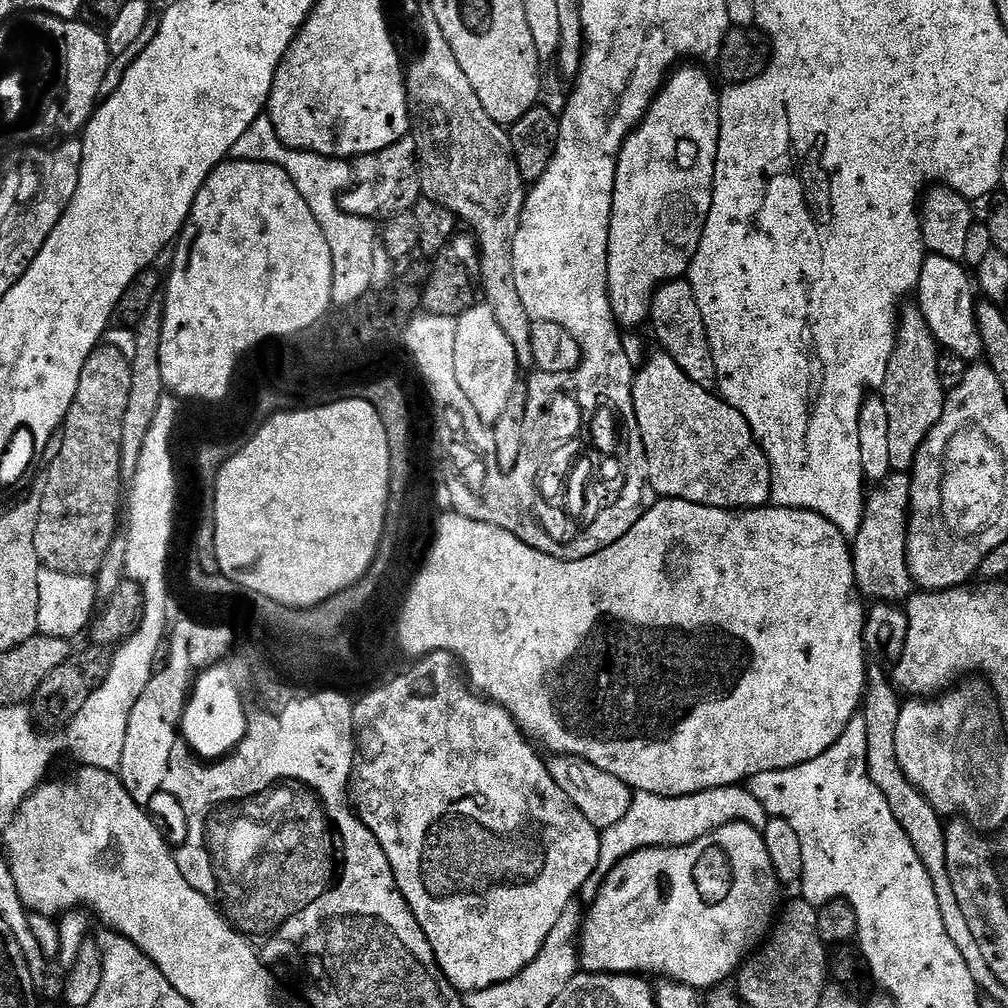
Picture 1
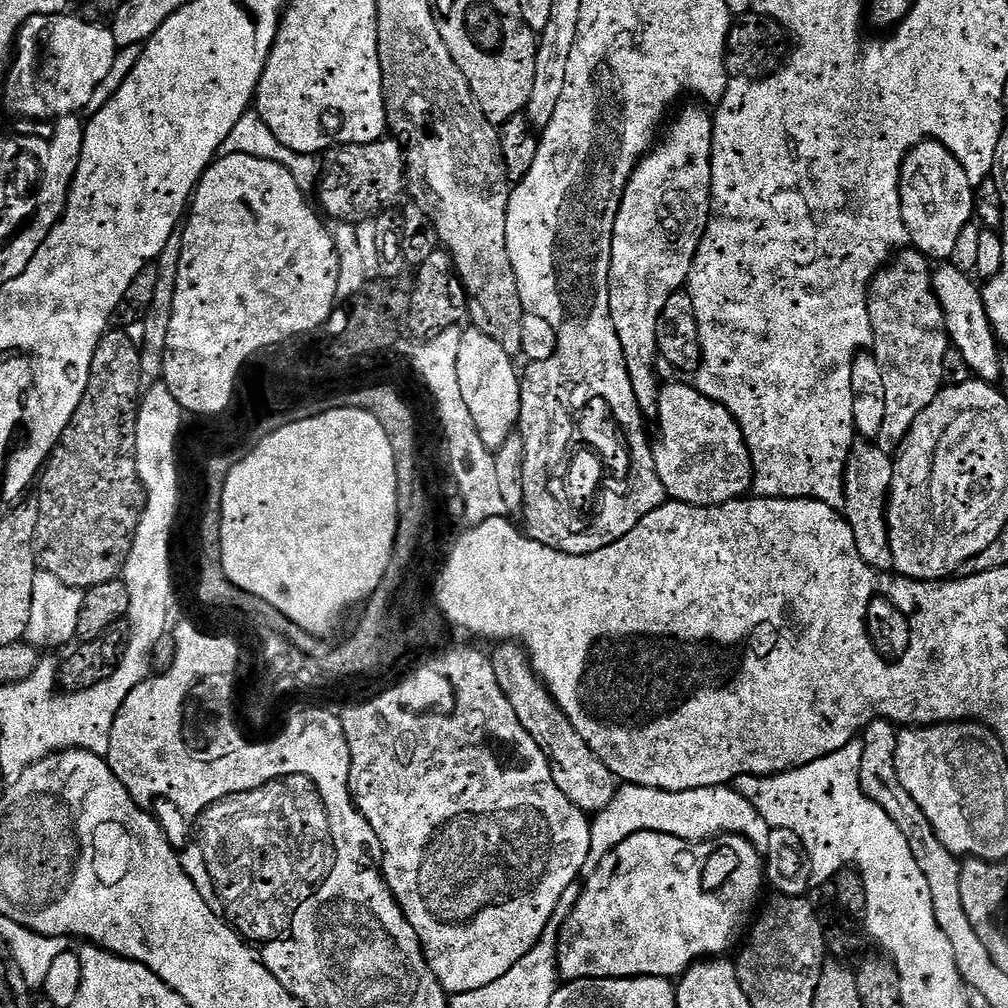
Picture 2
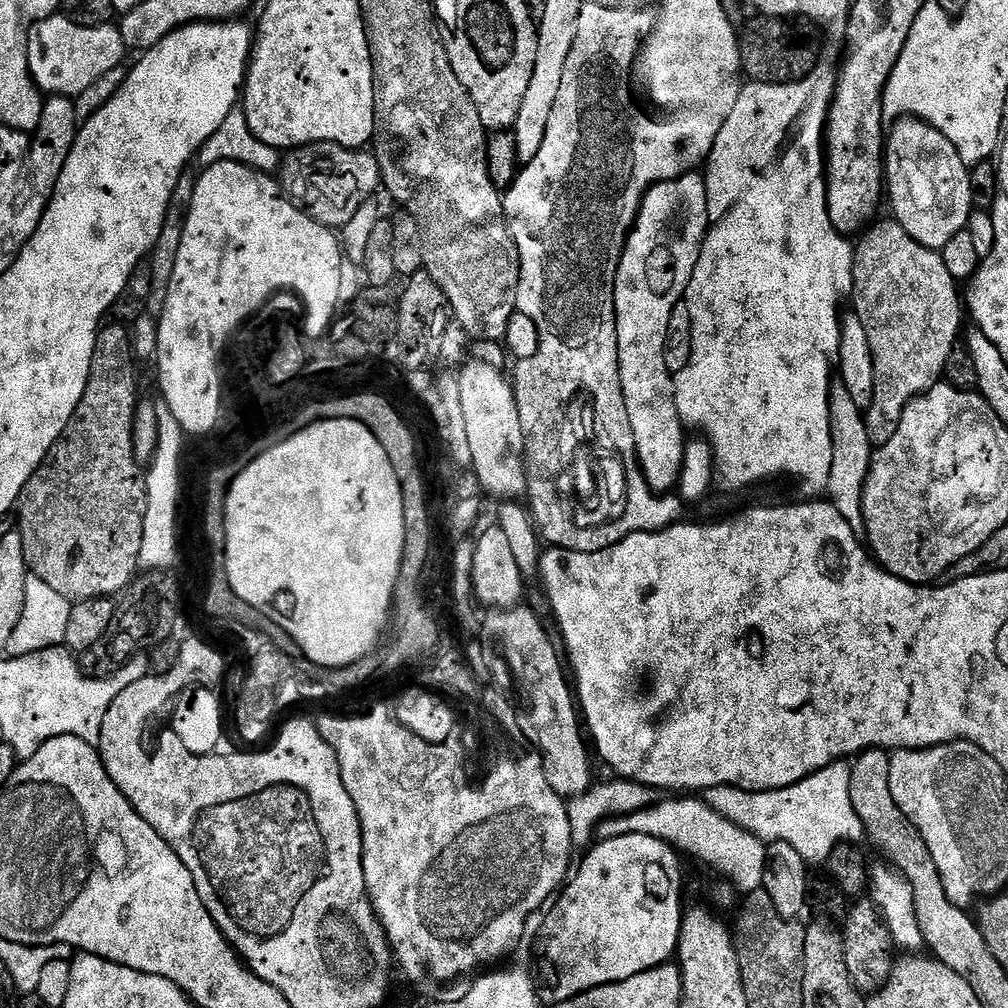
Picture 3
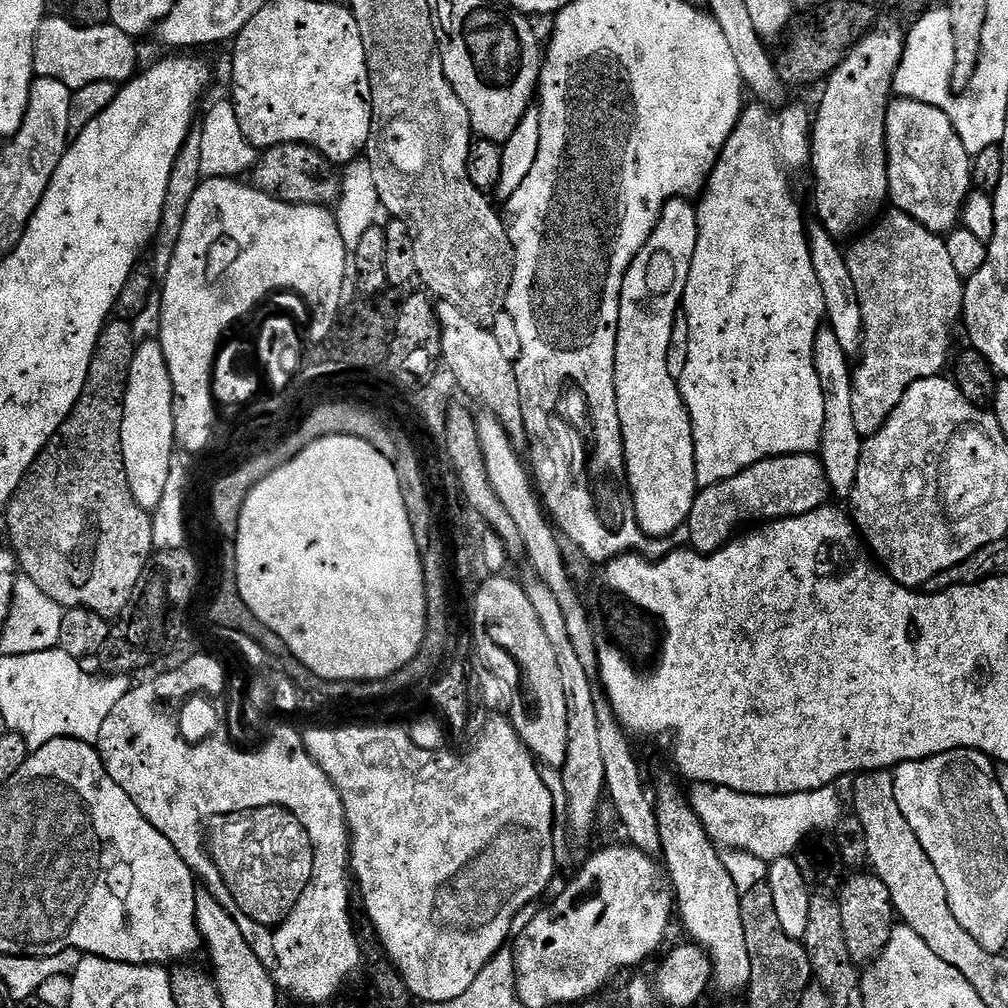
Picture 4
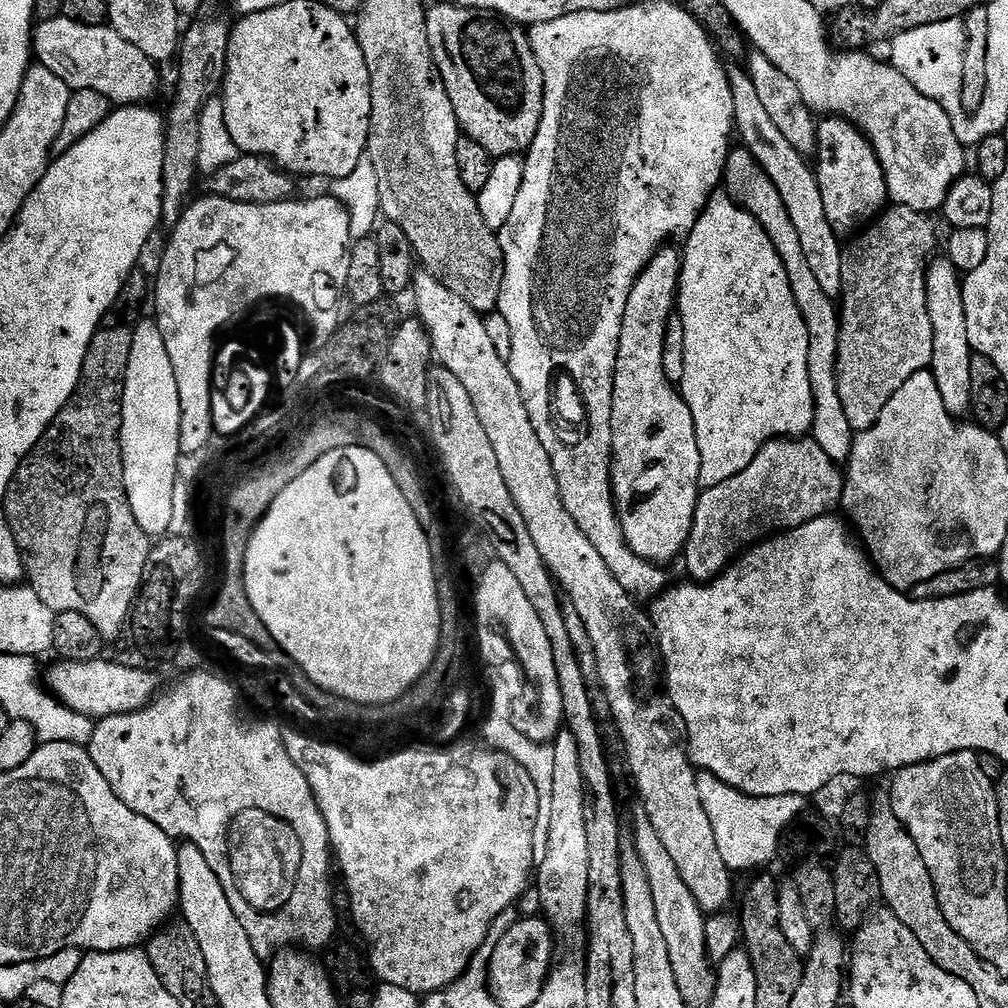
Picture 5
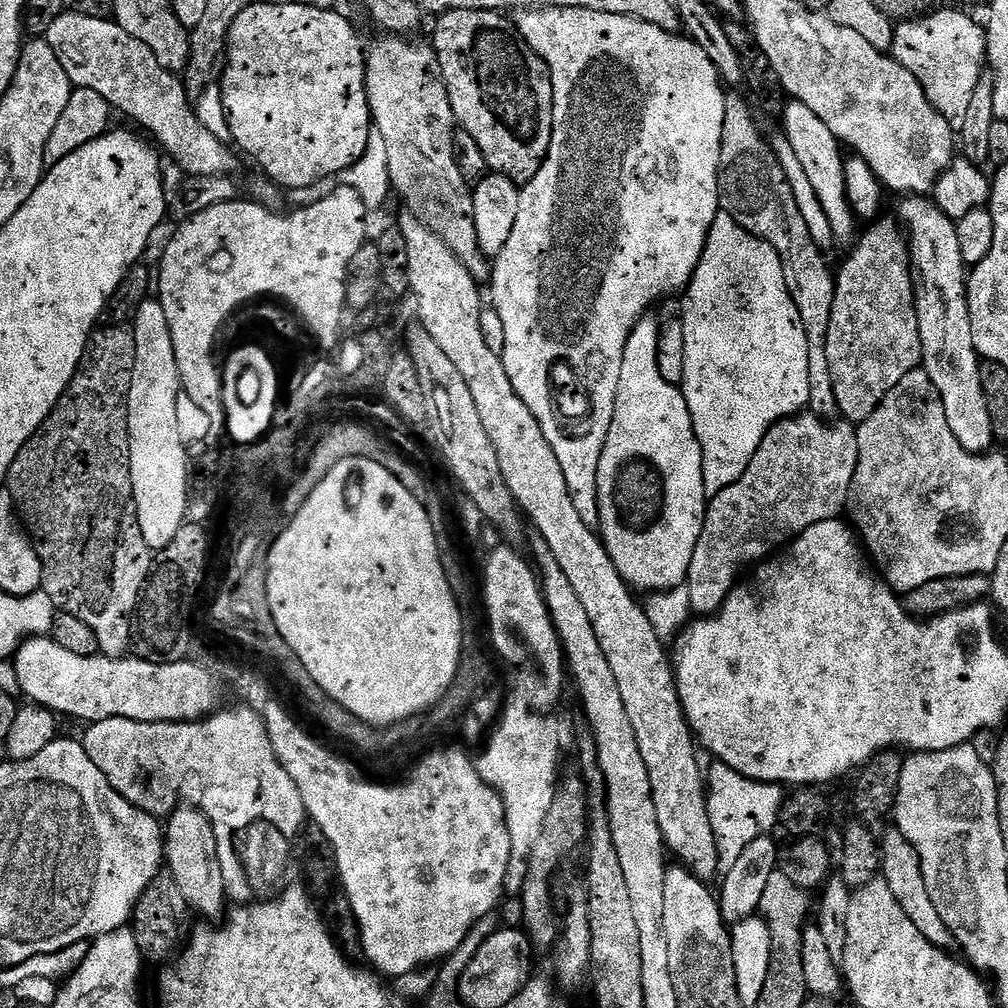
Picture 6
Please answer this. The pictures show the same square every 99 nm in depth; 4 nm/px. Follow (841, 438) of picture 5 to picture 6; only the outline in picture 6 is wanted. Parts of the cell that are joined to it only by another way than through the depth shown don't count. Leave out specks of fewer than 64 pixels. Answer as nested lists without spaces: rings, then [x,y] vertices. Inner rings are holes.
[[[729,95],[726,99],[726,118],[722,122],[722,154],[718,154],[718,194],[722,212],[729,215],[738,226],[749,234],[764,240],[774,248],[782,264],[785,275],[786,290],[798,306],[798,314],[802,318],[802,326],[806,330],[806,342],[810,350],[810,398],[808,408],[811,415],[821,418],[832,418],[837,415],[834,386],[830,382],[830,368],[826,366],[826,334],[830,326],[830,310],[834,306],[834,290],[836,282],[833,269],[828,269],[822,250],[813,243],[810,232],[806,230],[806,222],[802,222],[802,214],[798,214],[798,204],[786,176],[782,174],[780,163],[772,153],[769,141],[764,141],[762,133],[756,129],[752,114],[738,97]]]

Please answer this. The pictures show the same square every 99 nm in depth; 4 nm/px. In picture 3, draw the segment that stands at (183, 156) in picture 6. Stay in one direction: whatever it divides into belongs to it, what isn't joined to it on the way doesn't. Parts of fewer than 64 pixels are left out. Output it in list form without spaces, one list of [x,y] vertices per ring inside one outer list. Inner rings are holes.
[[[53,14],[47,20],[40,21],[35,25],[34,31],[28,38],[28,75],[32,77],[32,83],[40,89],[41,93],[52,98],[75,98],[84,91],[98,83],[104,74],[110,70],[121,67],[125,63],[124,39],[119,27],[115,23],[97,23],[94,28],[83,28],[76,24],[75,19],[68,20],[61,14]]]

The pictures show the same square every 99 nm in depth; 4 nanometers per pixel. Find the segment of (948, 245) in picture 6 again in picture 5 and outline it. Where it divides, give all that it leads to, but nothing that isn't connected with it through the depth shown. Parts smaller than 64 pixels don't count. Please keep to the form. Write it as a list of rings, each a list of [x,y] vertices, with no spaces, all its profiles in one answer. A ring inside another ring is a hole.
[[[947,258],[933,259],[928,265],[926,302],[930,310],[930,326],[934,326],[934,358],[930,369],[932,377],[934,382],[938,382],[938,390],[942,393],[942,402],[946,402],[946,410],[954,417],[967,417],[972,410],[970,362],[974,353],[970,338],[966,338],[962,276]]]

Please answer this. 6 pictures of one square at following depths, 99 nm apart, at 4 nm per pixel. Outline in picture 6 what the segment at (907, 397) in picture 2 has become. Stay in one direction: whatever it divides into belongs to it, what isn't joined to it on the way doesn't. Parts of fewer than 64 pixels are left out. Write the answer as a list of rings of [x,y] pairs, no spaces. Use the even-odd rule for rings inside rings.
[[[884,219],[865,227],[864,237],[862,232],[855,241],[856,249],[835,273],[834,306],[826,334],[826,366],[830,368],[836,411],[856,426],[870,418],[882,398],[906,374],[917,371],[924,359],[906,232],[895,219]]]

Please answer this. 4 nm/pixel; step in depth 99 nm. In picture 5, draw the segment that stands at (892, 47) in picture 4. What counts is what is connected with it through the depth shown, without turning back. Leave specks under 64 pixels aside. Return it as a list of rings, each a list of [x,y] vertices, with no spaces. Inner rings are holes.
[[[824,118],[817,123],[814,171],[822,190],[826,219],[834,226],[834,234],[838,237],[855,237],[873,223],[889,203],[882,162],[878,162],[878,154],[864,133],[848,120]]]

